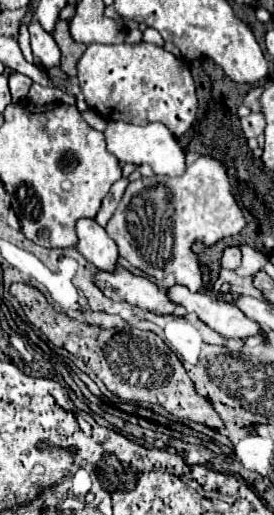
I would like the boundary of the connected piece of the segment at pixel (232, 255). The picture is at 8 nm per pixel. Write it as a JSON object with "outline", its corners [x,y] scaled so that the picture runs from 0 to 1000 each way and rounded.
{"outline":[[[869,480],[818,483],[818,495],[810,495],[810,518],[818,522],[861,526],[876,518],[876,507],[883,507],[883,487]]]}

